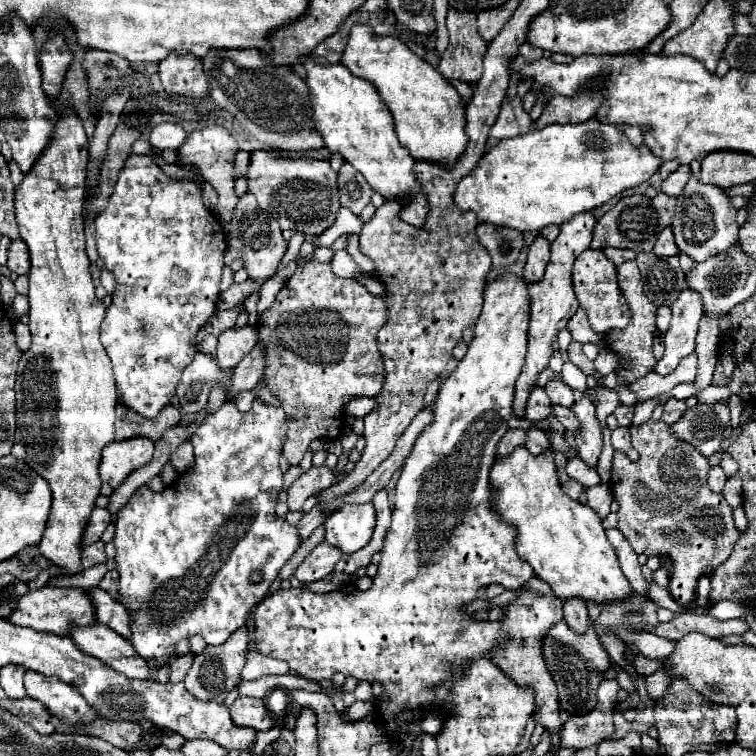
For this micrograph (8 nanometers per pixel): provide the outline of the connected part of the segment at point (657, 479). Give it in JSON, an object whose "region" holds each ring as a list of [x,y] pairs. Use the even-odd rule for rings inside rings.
{"region":[[[648,420],[639,426],[630,426],[631,441],[638,452],[638,460],[630,460],[624,452],[614,452],[612,460],[612,476],[610,488],[614,498],[618,500],[618,530],[626,536],[632,550],[636,554],[648,556],[668,556],[672,562],[670,568],[670,594],[680,606],[688,606],[694,602],[694,592],[698,578],[710,570],[726,562],[734,542],[740,532],[732,520],[732,508],[724,500],[722,494],[714,494],[706,482],[710,464],[708,460],[694,450],[694,446],[676,440],[668,434],[668,426],[664,422]]]}

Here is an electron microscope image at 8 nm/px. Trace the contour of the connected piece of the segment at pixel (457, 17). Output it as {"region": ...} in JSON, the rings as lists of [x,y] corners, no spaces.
{"region":[[[448,6],[446,28],[450,44],[442,54],[438,70],[444,78],[458,78],[476,84],[482,76],[482,58],[486,52],[486,42],[476,30],[476,14]]]}

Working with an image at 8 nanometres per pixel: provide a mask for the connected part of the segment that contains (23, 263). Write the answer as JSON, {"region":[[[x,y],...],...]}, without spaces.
{"region":[[[14,240],[12,246],[10,246],[10,252],[8,252],[8,268],[16,274],[28,274],[28,268],[30,268],[30,262],[28,262],[28,250],[26,250],[26,244],[22,240]]]}

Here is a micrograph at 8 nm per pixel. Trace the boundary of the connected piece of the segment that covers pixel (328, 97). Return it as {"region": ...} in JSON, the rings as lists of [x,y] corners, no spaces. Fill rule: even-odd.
{"region":[[[302,54],[300,64],[306,68],[306,86],[310,90],[314,110],[314,128],[322,136],[324,146],[330,152],[342,154],[358,172],[362,172],[372,190],[380,192],[384,198],[410,196],[410,202],[400,212],[400,218],[414,226],[422,226],[428,214],[428,202],[412,170],[414,158],[402,144],[398,144],[394,120],[390,118],[386,106],[382,106],[374,86],[352,76],[346,66],[336,66],[310,54]]]}

